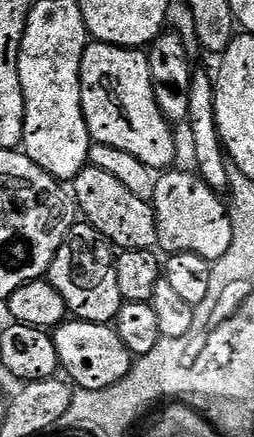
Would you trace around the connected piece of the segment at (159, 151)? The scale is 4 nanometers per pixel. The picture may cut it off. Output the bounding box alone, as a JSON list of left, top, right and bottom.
[80,42,176,173]

